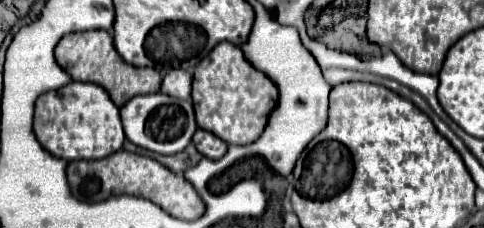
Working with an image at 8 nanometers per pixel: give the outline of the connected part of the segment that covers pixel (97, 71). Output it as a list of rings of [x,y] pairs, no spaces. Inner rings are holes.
[[[84,31],[84,33],[70,33],[62,37],[56,47],[56,61],[58,65],[62,65],[66,73],[70,73],[74,81],[88,81],[104,87],[118,107],[122,107],[128,99],[136,95],[158,93],[162,83],[162,75],[156,69],[134,67],[124,59],[120,59],[112,43],[112,35],[108,31]]]

